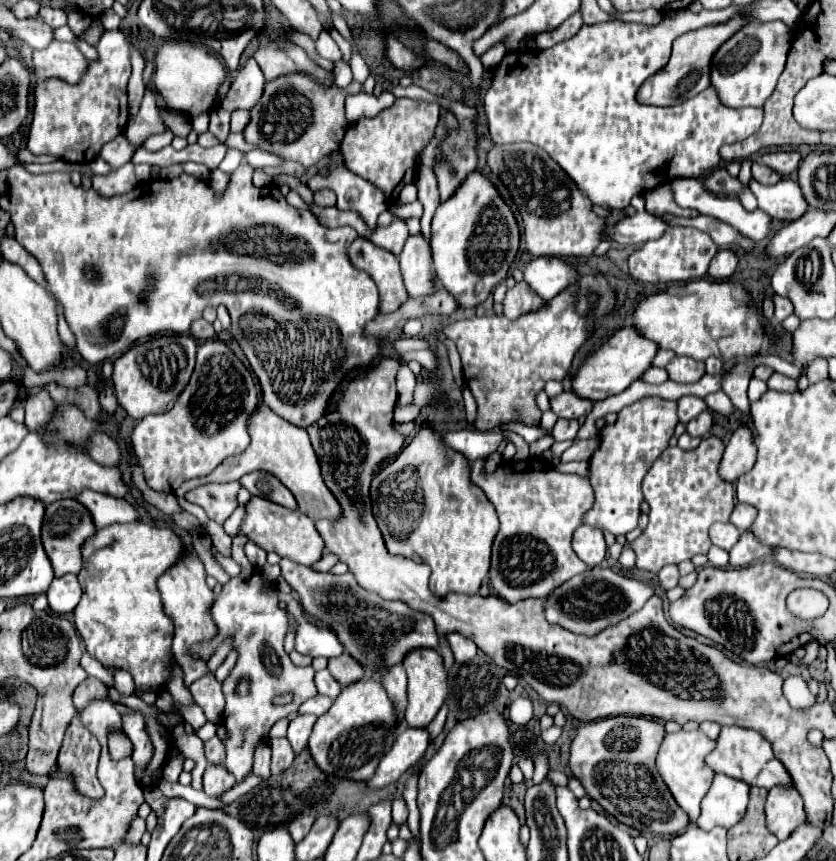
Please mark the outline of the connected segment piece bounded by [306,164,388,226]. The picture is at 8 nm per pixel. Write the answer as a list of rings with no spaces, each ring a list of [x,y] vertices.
[[[344,164],[332,168],[332,174],[328,178],[322,178],[320,175],[308,178],[306,186],[312,192],[318,192],[322,188],[336,190],[340,210],[360,212],[360,216],[368,222],[368,226],[374,226],[378,214],[388,210],[386,196],[374,184],[352,174]]]

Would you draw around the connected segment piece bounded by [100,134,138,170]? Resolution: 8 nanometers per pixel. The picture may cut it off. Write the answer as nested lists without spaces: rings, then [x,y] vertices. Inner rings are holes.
[[[120,134],[118,138],[114,138],[108,144],[104,144],[104,148],[100,152],[100,158],[110,164],[110,170],[118,170],[118,168],[122,168],[124,164],[128,164],[132,160],[136,150],[138,150],[138,146],[130,144],[126,140],[126,136]]]

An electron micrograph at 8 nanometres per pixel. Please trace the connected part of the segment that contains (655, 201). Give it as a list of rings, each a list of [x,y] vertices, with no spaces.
[[[662,182],[660,186],[648,190],[648,194],[644,194],[644,198],[646,198],[646,210],[648,210],[650,214],[672,212],[674,216],[684,216],[684,218],[694,218],[694,216],[698,216],[698,210],[682,208],[682,206],[678,206],[678,204],[674,202],[670,182]]]

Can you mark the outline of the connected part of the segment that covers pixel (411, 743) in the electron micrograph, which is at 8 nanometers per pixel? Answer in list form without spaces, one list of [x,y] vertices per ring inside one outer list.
[[[402,730],[394,740],[390,752],[380,760],[374,776],[366,782],[368,790],[380,790],[396,782],[408,768],[412,768],[428,748],[428,730]]]

